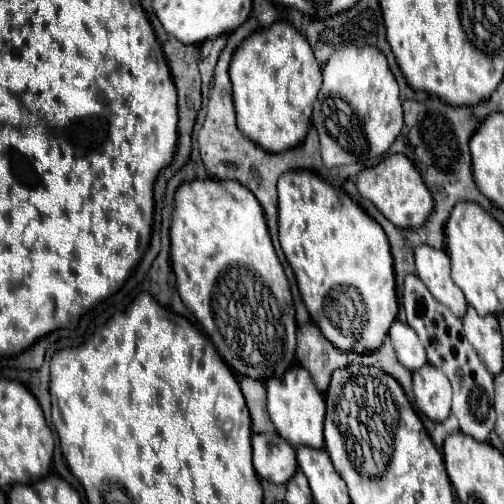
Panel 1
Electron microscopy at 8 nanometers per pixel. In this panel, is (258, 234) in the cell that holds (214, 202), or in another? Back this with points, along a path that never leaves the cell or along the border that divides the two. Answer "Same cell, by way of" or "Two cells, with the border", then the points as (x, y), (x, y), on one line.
Same cell, by way of (237, 209), (258, 231)

